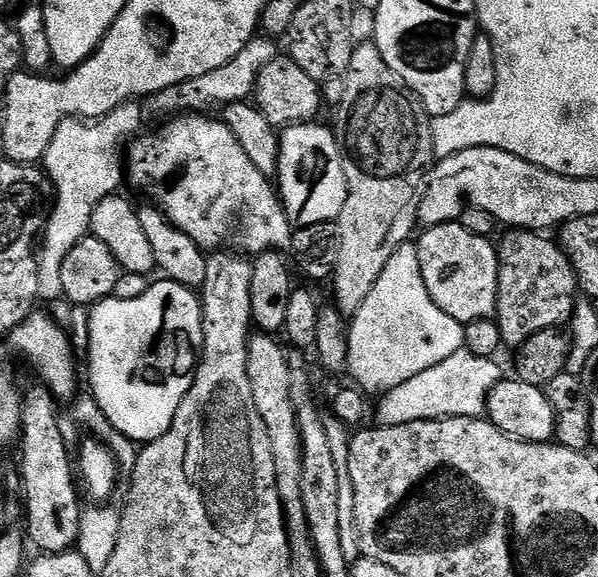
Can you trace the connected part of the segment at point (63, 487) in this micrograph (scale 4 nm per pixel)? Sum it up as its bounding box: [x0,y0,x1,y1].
[19,386,83,553]

